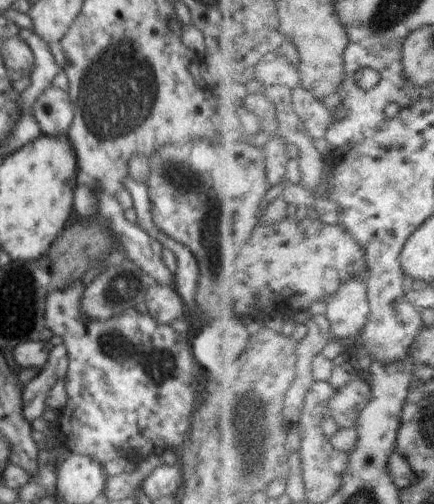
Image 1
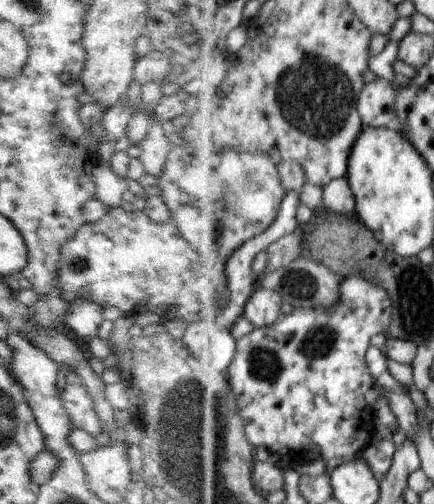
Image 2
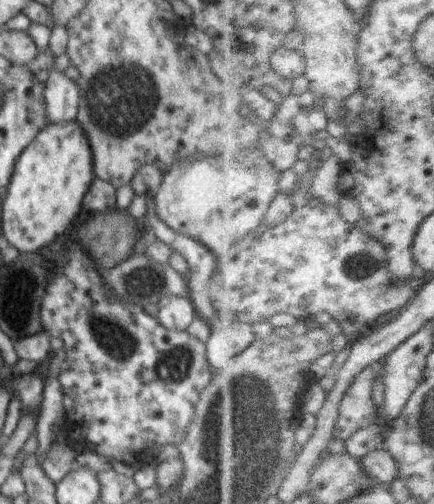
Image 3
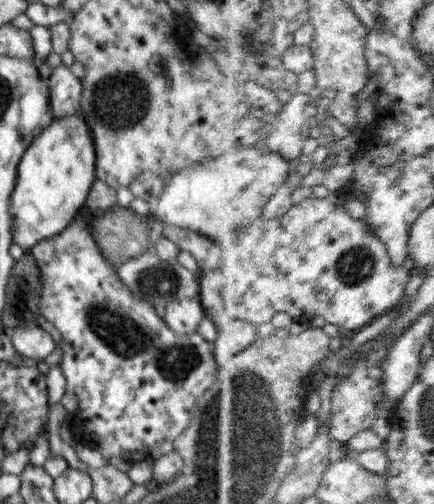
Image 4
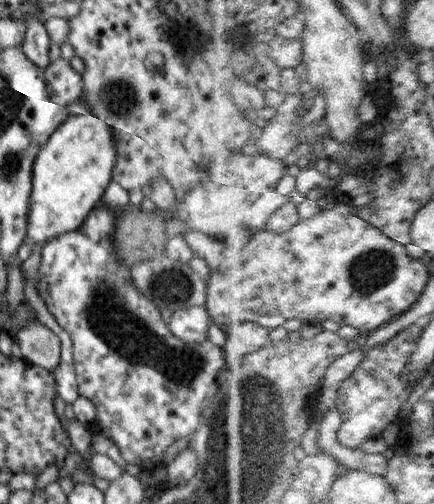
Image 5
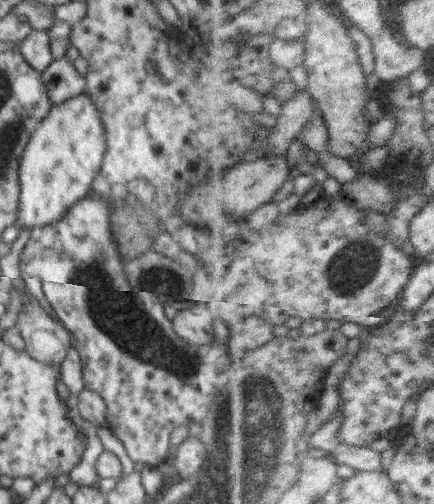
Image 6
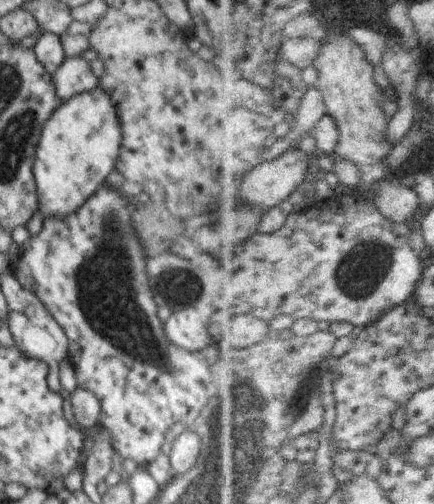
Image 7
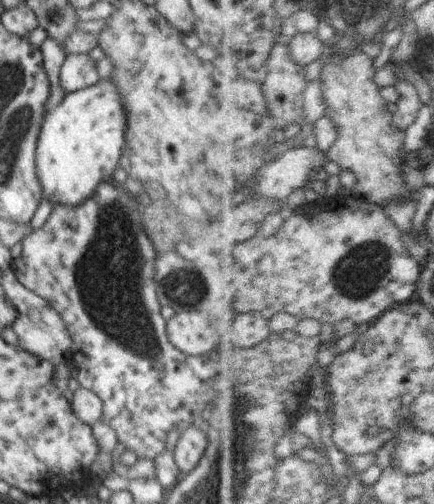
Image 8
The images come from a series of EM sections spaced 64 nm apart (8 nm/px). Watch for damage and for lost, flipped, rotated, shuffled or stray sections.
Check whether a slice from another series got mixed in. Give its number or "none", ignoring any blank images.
none

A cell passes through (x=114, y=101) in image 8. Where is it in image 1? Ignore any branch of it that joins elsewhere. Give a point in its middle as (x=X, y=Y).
(x=33, y=200)

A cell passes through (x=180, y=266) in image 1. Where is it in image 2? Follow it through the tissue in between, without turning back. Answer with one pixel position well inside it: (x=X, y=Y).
(x=240, y=280)

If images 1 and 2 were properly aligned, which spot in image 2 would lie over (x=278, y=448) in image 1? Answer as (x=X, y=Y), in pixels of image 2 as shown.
(x=155, y=448)

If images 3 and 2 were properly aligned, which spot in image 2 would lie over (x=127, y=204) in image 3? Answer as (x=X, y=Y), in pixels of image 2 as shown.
(x=306, y=204)

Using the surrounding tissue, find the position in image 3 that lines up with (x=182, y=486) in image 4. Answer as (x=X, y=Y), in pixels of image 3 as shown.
(x=187, y=486)

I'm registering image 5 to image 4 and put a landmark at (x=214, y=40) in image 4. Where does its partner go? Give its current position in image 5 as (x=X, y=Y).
(x=202, y=35)

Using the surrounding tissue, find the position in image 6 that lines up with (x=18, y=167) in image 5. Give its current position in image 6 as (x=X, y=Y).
(x=0, y=163)

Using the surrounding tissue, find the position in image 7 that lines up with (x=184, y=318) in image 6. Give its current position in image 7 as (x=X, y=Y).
(x=174, y=318)

